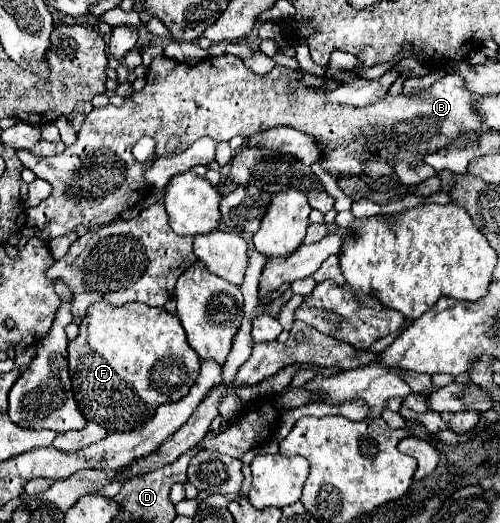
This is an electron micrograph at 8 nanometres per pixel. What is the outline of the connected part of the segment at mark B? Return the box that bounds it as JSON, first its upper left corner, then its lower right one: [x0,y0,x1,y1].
[18,54,484,240]

